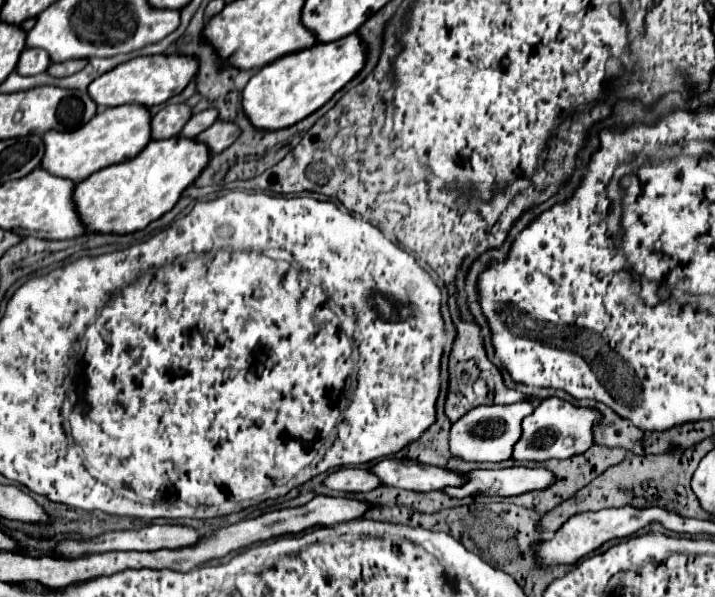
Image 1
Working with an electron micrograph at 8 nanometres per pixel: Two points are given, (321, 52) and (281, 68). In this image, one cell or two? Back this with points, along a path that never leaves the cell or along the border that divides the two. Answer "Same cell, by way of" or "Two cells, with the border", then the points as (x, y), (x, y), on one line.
Same cell, by way of (312, 72), (283, 64)

